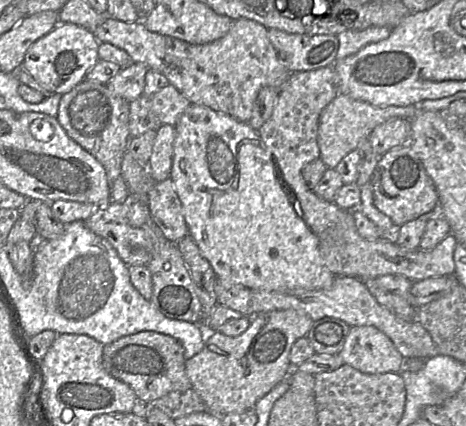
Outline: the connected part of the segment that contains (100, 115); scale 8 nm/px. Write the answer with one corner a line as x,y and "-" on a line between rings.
84,79
61,96
57,120
70,138
92,154
105,168
109,186
121,176
121,164
128,151
129,103
111,91
106,84

